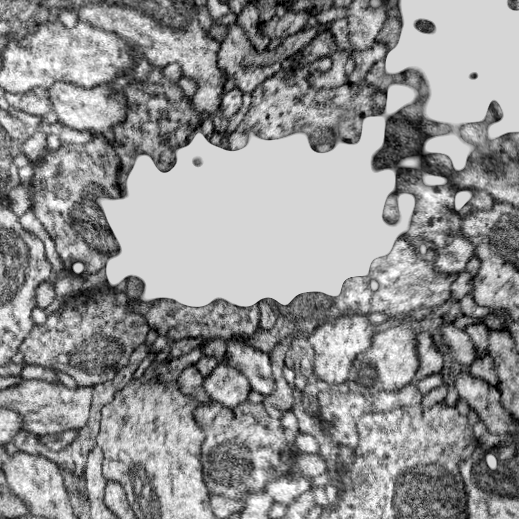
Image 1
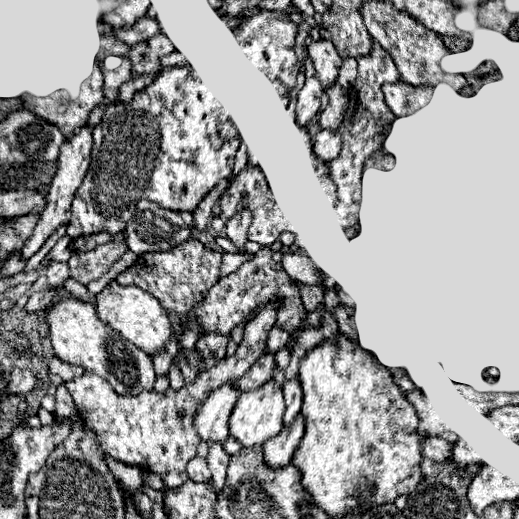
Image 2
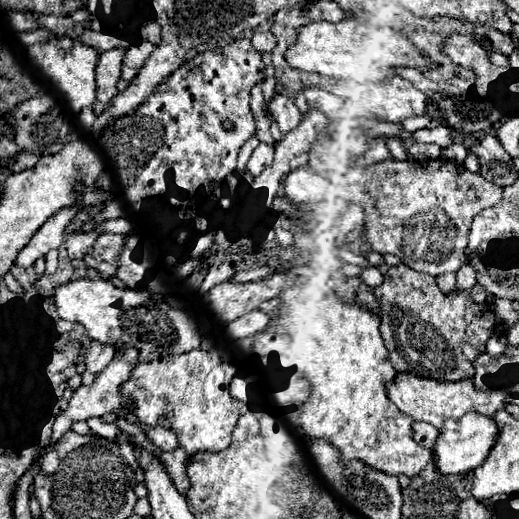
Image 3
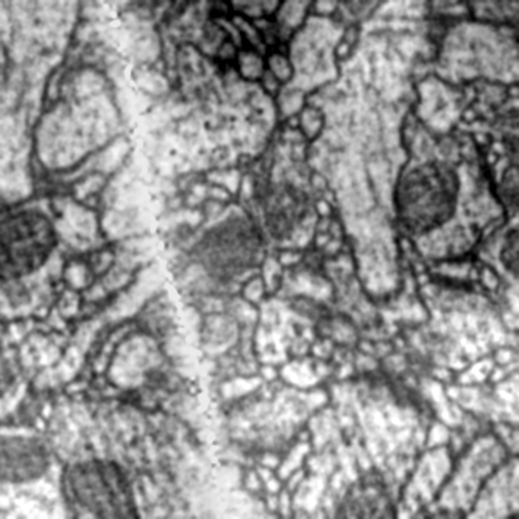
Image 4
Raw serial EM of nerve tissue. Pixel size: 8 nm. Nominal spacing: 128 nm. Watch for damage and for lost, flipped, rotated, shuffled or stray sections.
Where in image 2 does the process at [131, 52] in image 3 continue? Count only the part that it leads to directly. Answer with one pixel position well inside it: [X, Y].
[146, 59]

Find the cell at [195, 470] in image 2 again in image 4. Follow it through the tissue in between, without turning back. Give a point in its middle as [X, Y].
[133, 479]

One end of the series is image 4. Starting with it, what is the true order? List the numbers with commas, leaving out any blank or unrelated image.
4, 1, 2, 3

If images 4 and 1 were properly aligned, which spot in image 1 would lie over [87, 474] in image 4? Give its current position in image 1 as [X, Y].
[435, 485]

